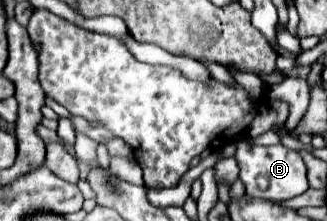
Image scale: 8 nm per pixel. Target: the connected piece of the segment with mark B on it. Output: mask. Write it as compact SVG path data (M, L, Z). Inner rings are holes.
M241 135L237 139L237 151L235 159L239 165L239 179L243 181L247 195L249 197L259 197L267 201L285 201L291 197L297 197L309 189L307 183L307 169L297 151L287 149L285 145L271 145L271 147L261 147L261 145L251 145L247 141L247 135Z

